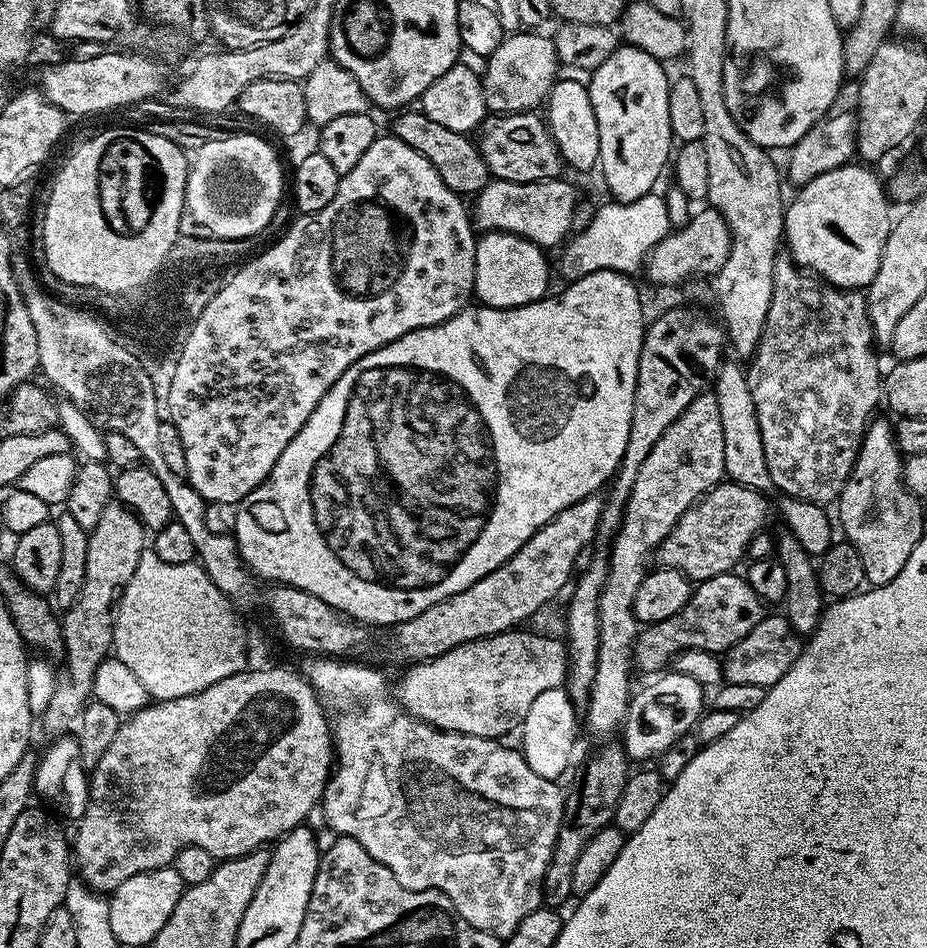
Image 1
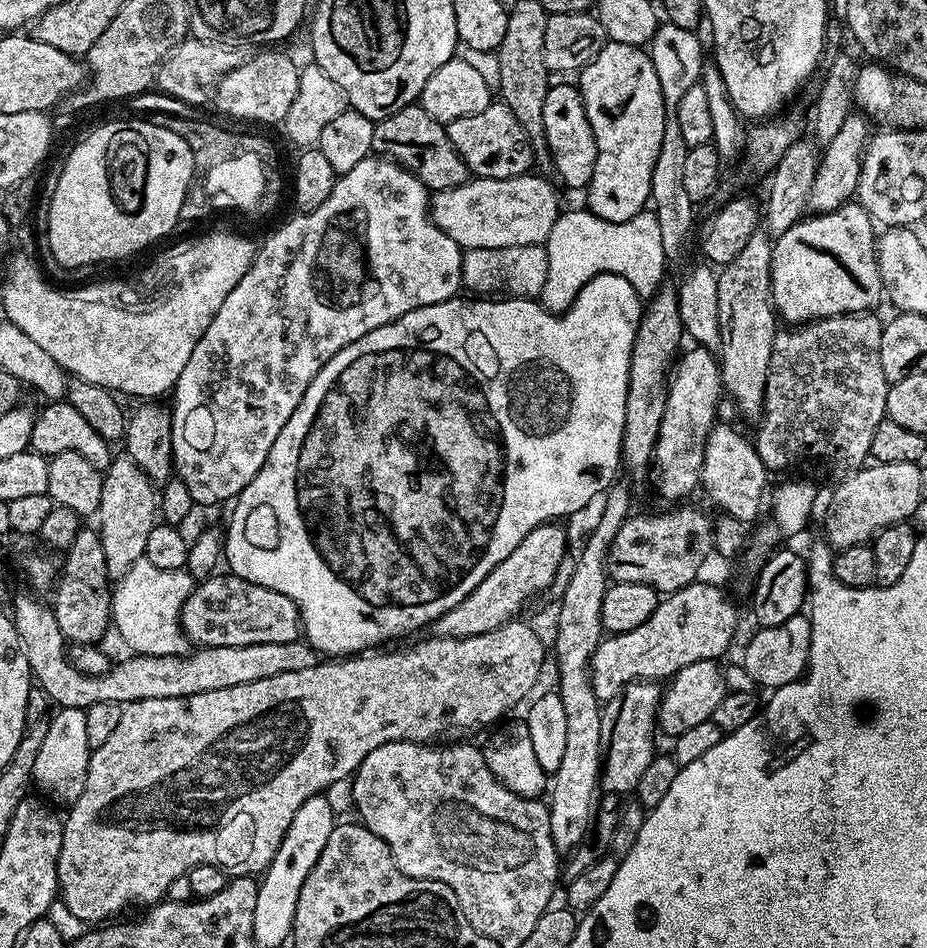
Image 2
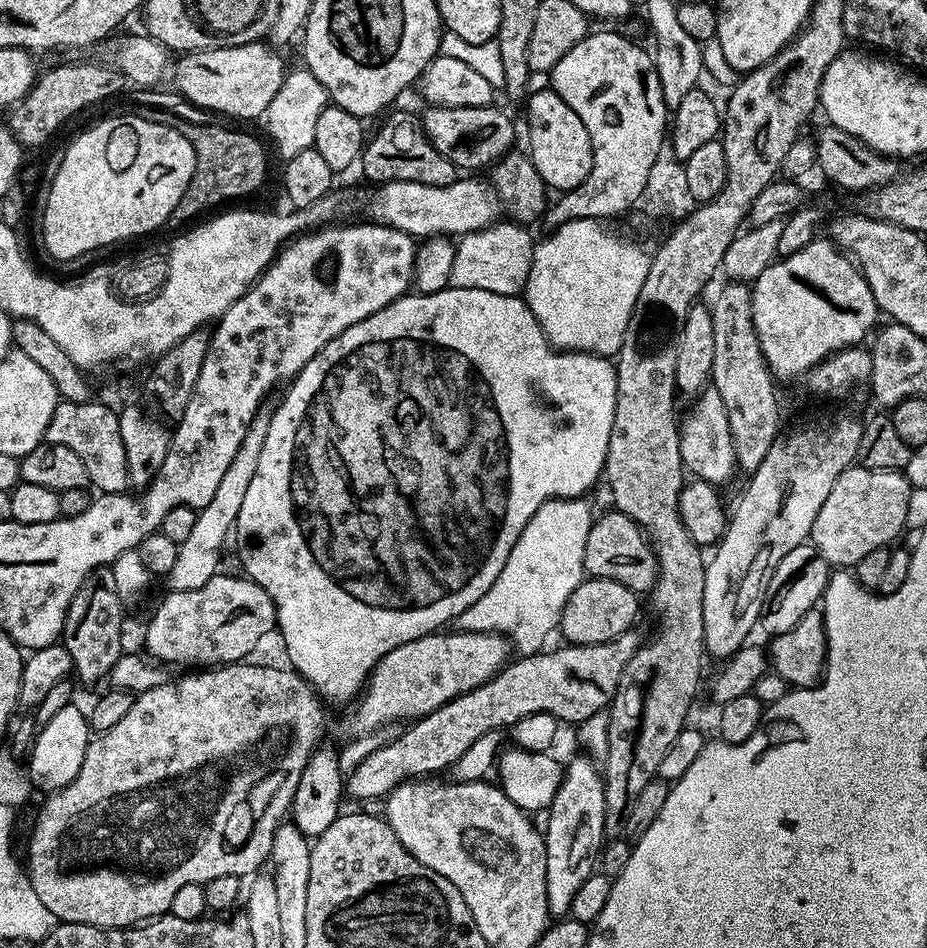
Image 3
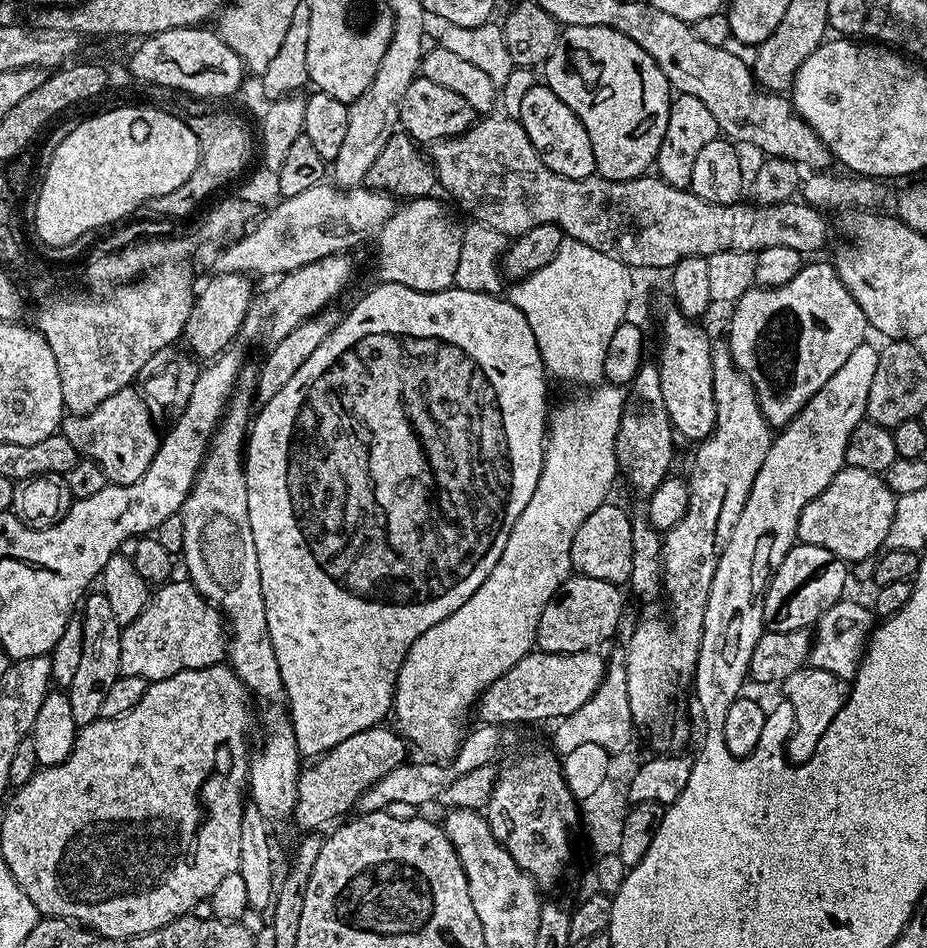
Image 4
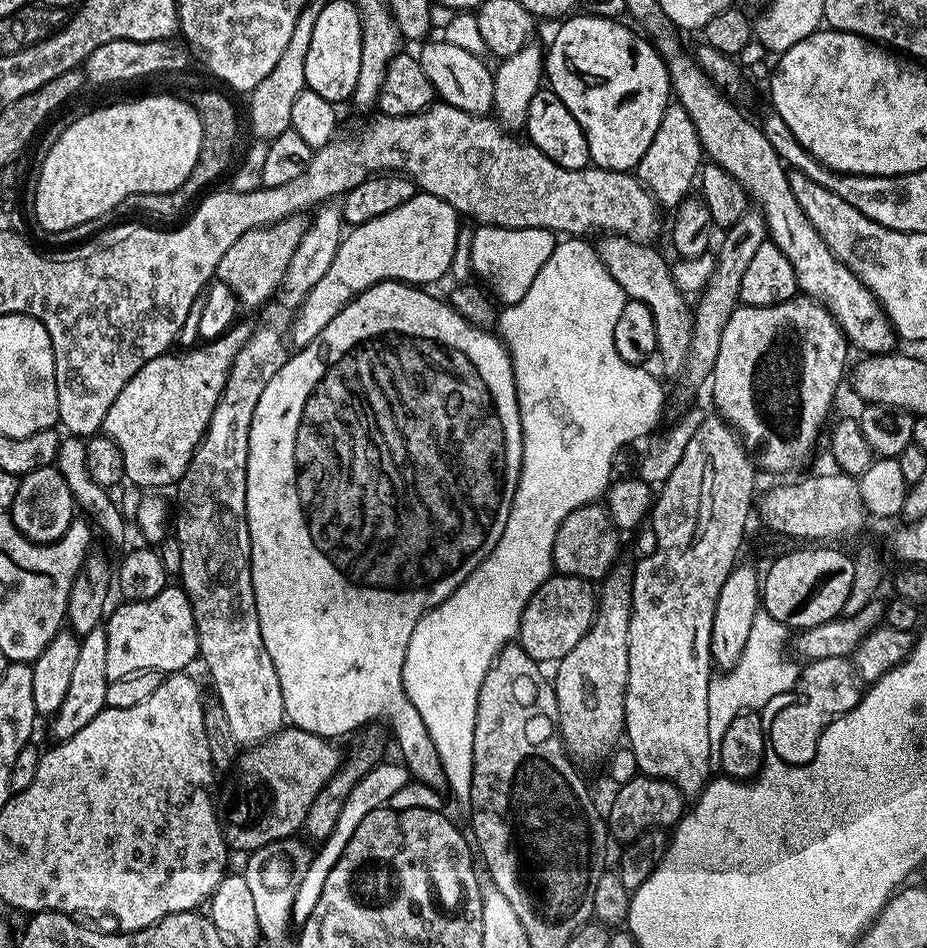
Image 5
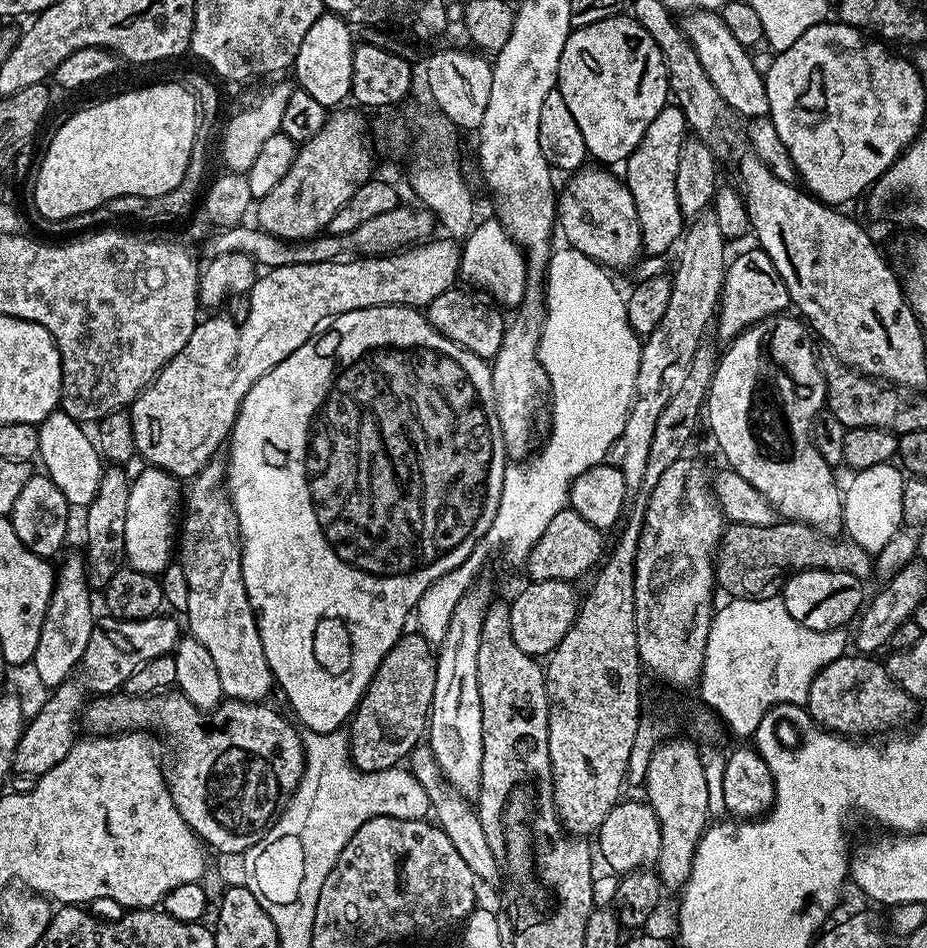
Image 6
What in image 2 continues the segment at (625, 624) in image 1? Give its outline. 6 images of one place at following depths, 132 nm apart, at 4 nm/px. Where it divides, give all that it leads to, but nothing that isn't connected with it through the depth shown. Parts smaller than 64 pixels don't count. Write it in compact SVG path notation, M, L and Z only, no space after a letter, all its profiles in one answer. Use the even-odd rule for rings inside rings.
M692 346L692 349L681 351L678 359L674 364L674 371L671 373L670 379L667 383L668 386L668 397L666 398L666 410L662 414L662 426L660 427L660 433L658 434L658 442L656 443L656 449L652 455L654 463L650 468L650 480L656 483L656 492L664 500L676 500L672 502L680 502L683 496L688 496L692 491L698 488L700 484L700 471L702 470L702 462L706 455L707 440L710 438L710 432L713 427L718 423L717 412L719 410L719 404L722 397L725 395L724 383L722 382L722 374L720 373L720 361L714 355L714 352L704 347Z

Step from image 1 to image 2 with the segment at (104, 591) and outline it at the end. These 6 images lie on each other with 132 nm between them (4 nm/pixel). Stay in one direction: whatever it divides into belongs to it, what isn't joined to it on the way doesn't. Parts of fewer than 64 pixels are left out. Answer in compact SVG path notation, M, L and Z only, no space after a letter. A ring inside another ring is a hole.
M127 454L113 455L110 466L103 469L102 502L98 513L98 531L102 538L102 550L106 550L106 570L109 581L121 580L134 566L144 559L150 530L158 522L158 488Z

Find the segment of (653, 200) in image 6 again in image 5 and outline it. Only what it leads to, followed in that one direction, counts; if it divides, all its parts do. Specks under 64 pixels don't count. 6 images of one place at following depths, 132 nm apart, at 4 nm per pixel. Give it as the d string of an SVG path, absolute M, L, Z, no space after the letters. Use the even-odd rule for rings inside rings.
M669 103L668 109L662 114L662 122L658 122L658 130L654 134L654 142L650 142L646 154L642 154L638 166L634 169L635 175L640 183L651 192L652 197L655 198L661 209L672 210L675 209L677 204L681 204L684 201L685 196L693 191L701 167L702 149L698 138L698 130L694 130L694 122L690 122L690 114L686 114L686 110L681 104Z

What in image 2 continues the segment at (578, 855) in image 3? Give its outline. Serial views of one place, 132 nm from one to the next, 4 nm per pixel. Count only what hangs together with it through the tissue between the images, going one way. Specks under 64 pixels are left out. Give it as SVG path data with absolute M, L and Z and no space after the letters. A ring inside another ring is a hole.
M621 482L613 483L612 487L603 493L604 505L600 508L600 517L588 536L588 541L580 548L576 560L572 564L572 577L560 594L560 609L556 612L556 668L560 671L560 687L558 693L562 700L563 709L566 710L566 750L563 751L561 765L550 780L550 794L552 800L547 801L550 814L550 834L554 838L557 853L571 854L576 847L588 837L594 824L594 805L598 800L598 785L600 783L600 747L602 746L602 722L600 713L602 702L596 697L592 685L592 655L594 654L602 637L605 635L602 622L602 600L606 598L606 590L610 583L608 575L608 551L618 534L622 530L622 522L626 522L632 508L632 496L628 488Z

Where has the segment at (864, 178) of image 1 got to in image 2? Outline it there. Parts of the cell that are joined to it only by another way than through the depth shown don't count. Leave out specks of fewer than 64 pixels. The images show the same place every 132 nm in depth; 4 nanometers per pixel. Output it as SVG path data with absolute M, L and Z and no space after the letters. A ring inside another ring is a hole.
M849 202L833 212L801 218L786 234L775 237L772 245L772 307L785 325L799 326L810 320L841 316L847 312L867 312L882 300L880 271L876 261L877 229L859 202Z

